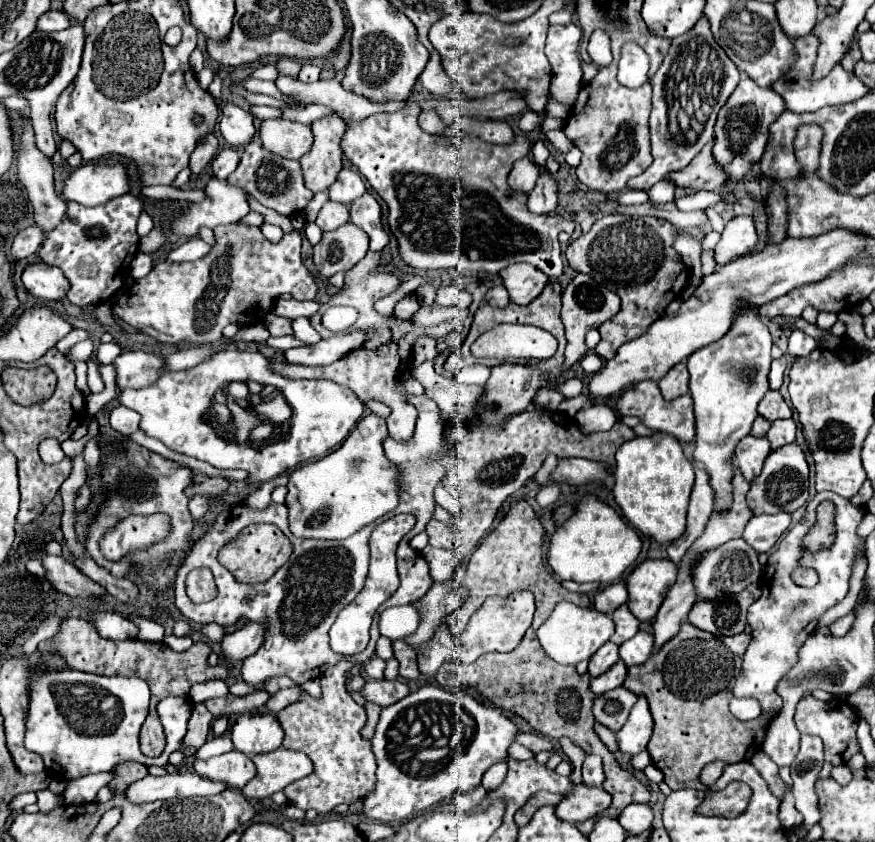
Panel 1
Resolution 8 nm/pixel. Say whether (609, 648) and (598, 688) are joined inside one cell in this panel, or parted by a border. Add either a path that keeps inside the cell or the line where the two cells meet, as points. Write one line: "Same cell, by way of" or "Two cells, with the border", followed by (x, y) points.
Two cells, with the border (593, 678), (601, 676), (601, 674), (608, 672), (609, 668), (611, 668), (613, 664), (616, 664), (620, 659)

